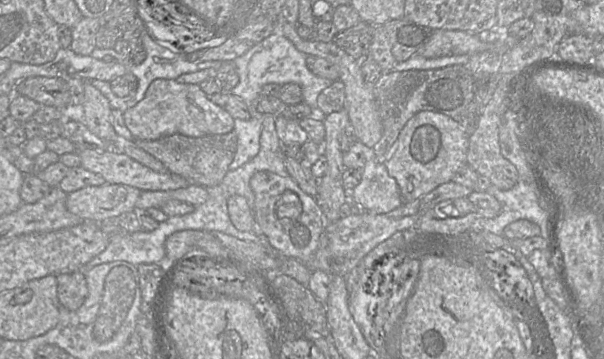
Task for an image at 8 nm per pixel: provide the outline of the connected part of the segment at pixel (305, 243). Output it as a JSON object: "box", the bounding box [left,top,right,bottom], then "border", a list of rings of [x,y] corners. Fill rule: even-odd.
{"box":[250,171,325,261],"border":[[[258,171],[250,186],[255,195],[254,217],[269,243],[286,257],[307,261],[319,245],[325,229],[324,213],[315,197],[305,193],[291,176]]]}

